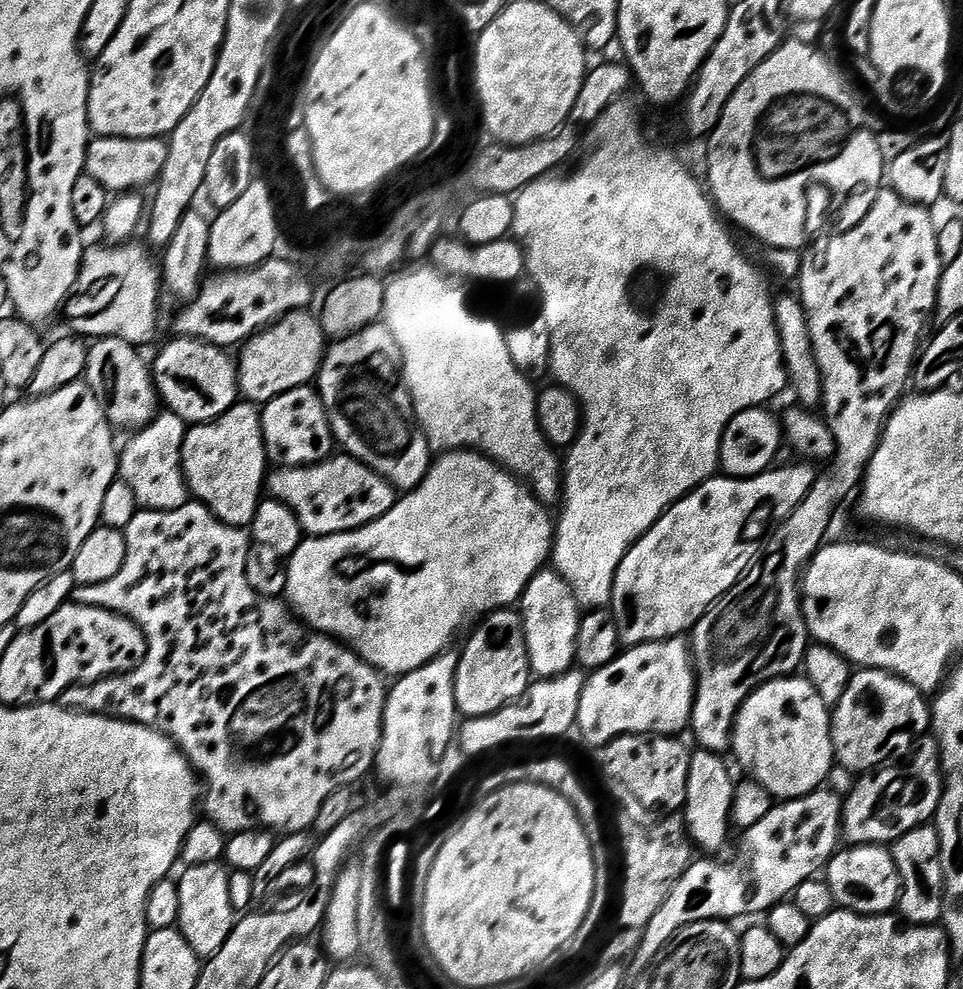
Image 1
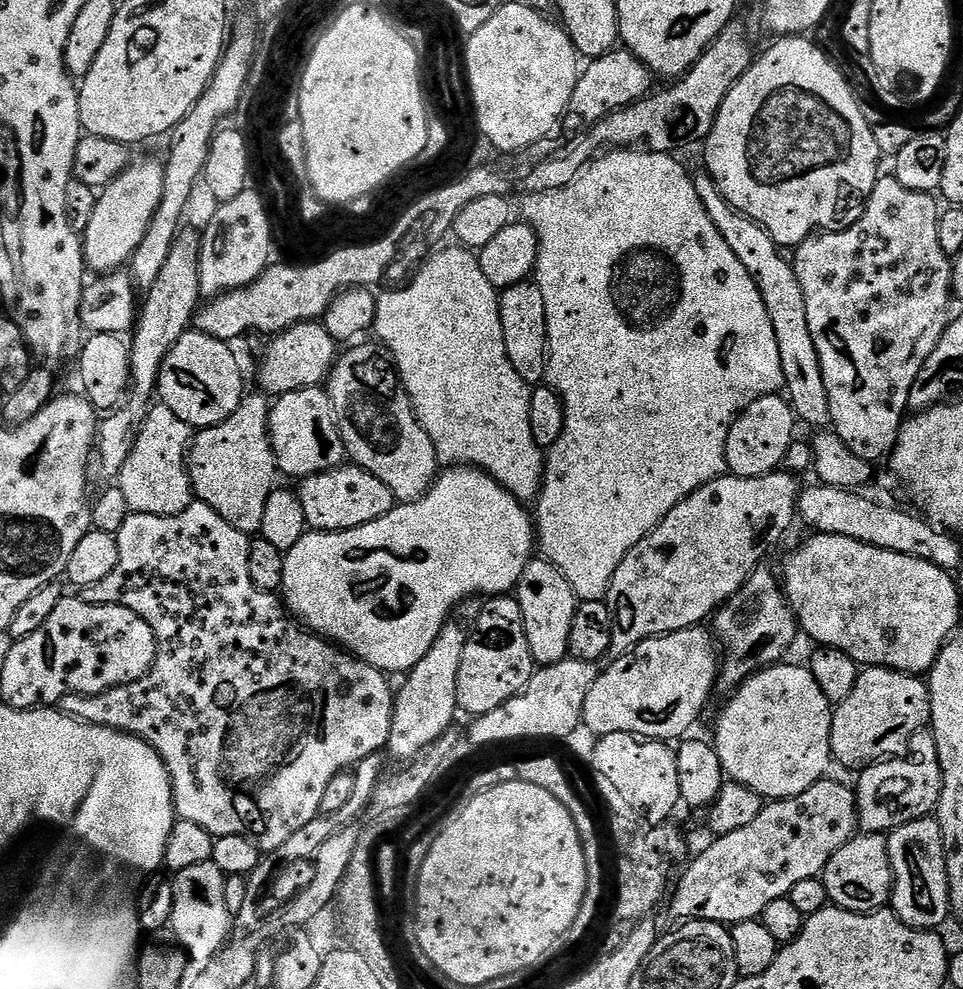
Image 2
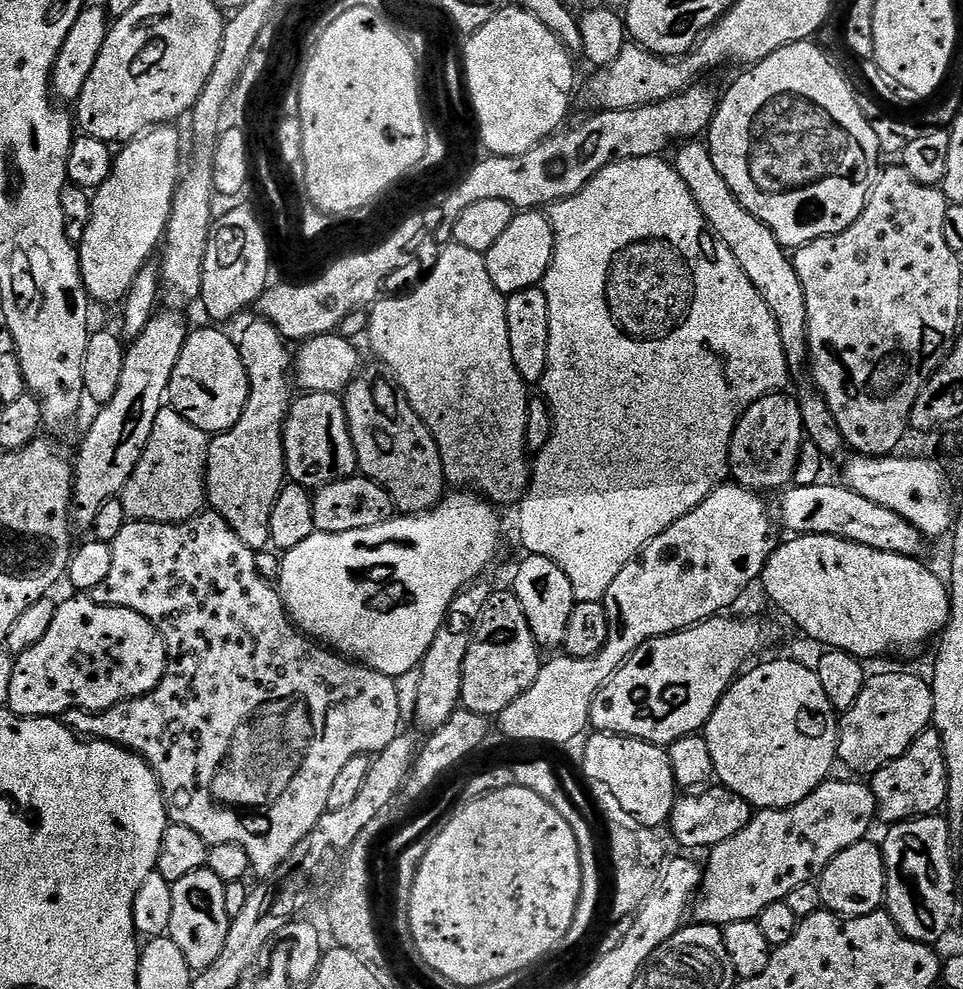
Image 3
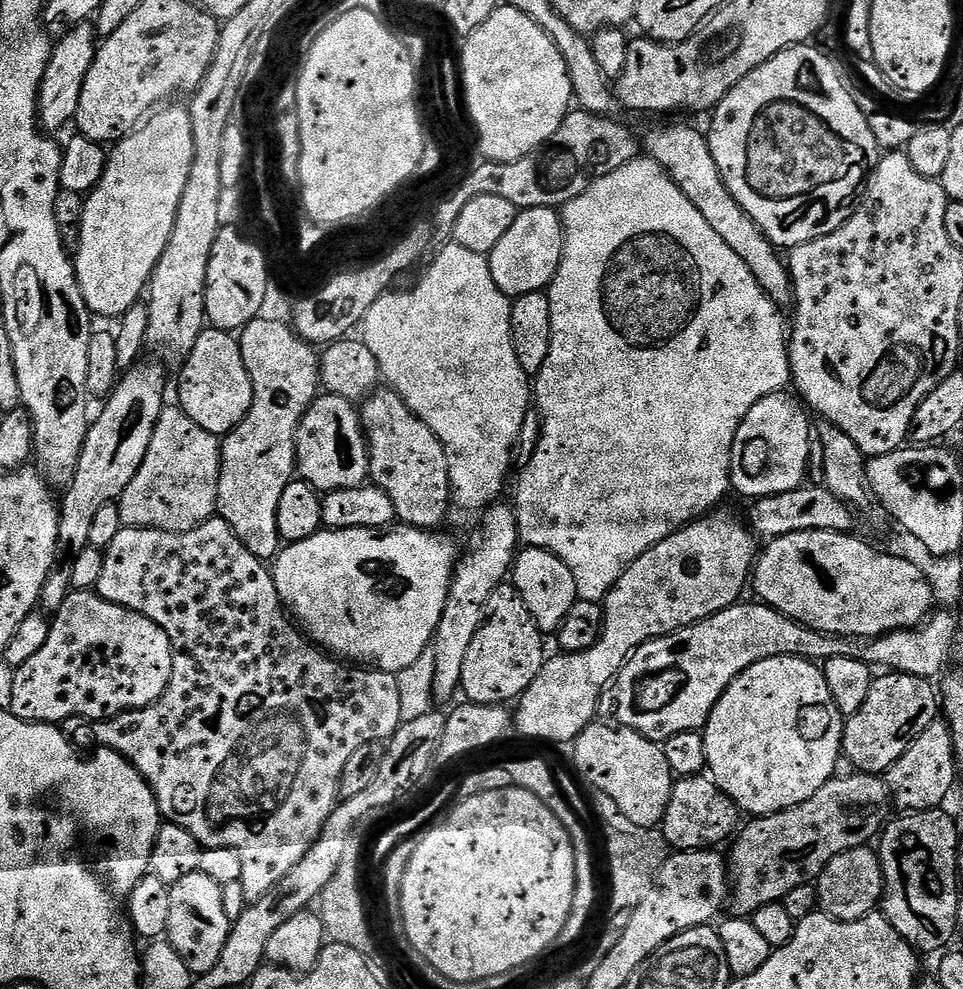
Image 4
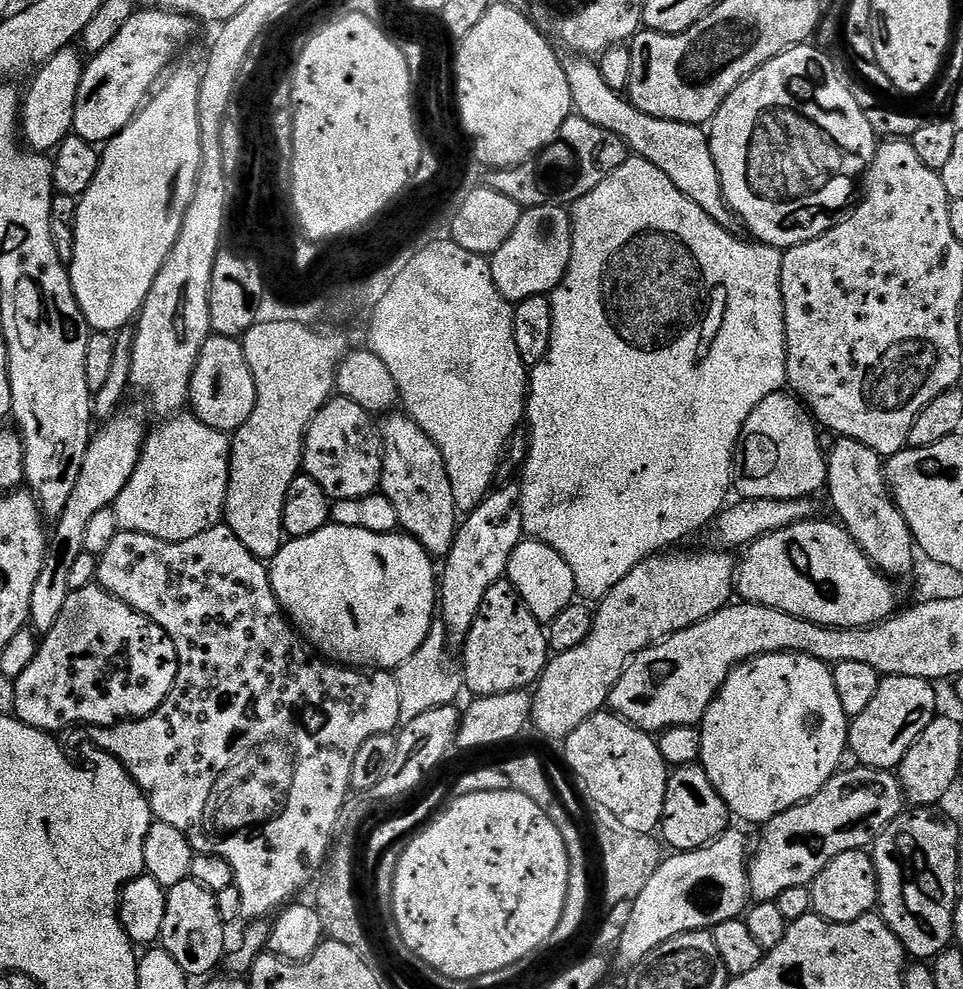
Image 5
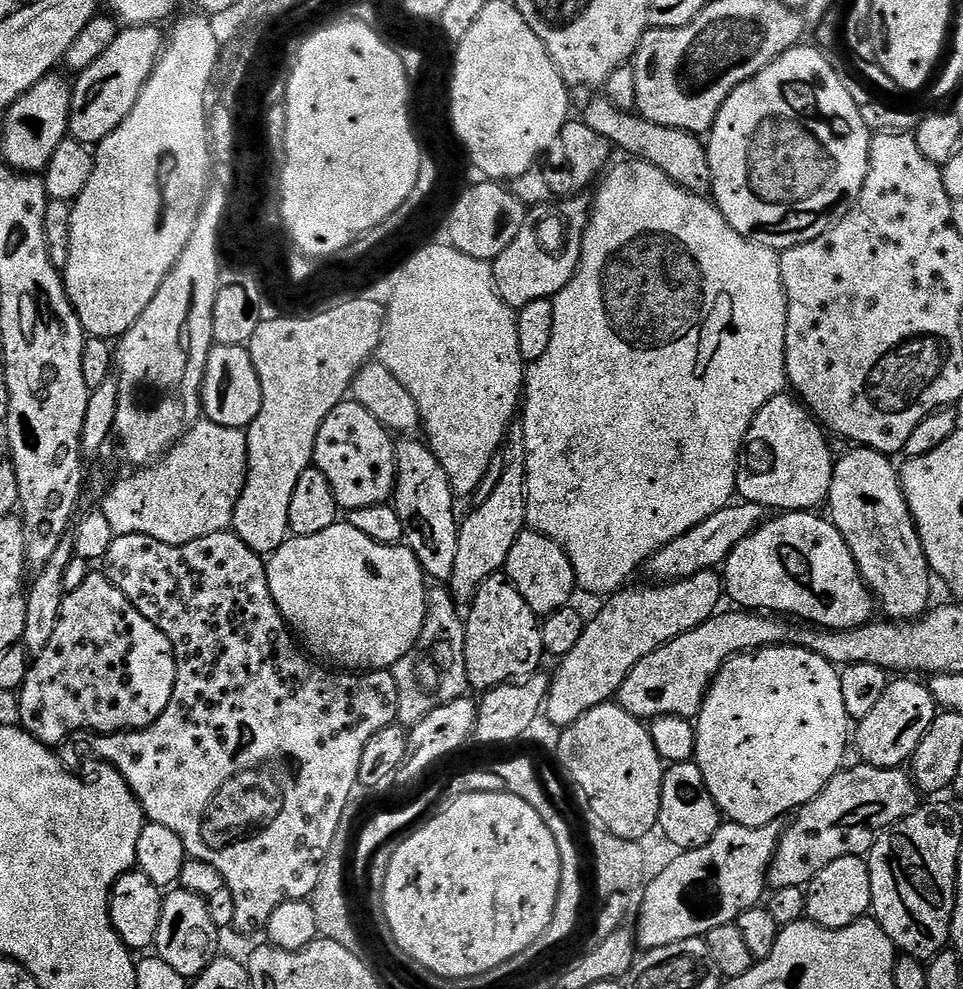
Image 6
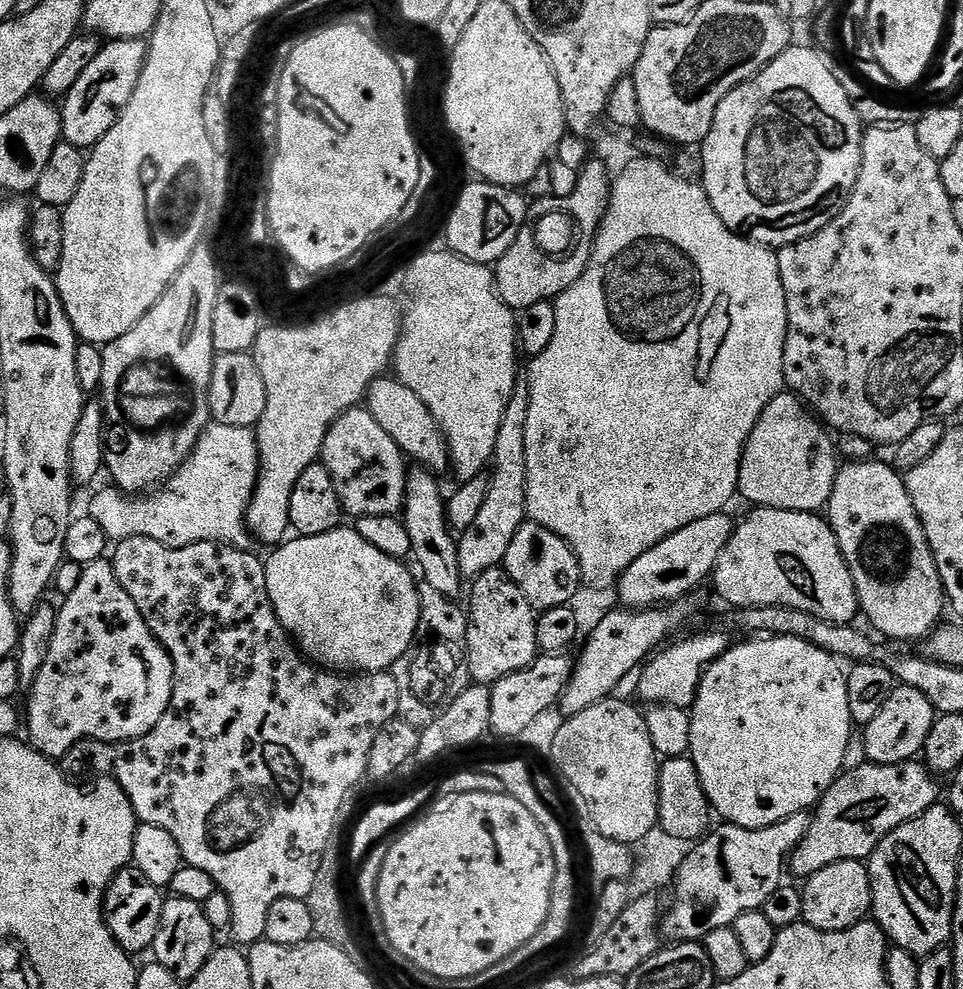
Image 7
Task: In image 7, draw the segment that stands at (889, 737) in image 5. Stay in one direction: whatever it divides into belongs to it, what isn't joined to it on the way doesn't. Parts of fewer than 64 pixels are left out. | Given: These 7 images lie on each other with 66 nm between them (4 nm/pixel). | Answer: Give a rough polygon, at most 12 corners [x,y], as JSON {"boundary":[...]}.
{"boundary":[[898,686],[863,725],[873,764],[923,753],[937,711],[918,690]]}

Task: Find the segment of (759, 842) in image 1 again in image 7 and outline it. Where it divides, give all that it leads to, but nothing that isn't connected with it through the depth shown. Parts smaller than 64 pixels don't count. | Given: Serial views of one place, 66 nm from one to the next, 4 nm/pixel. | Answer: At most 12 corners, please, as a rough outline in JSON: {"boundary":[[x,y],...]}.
{"boundary":[[916,760],[863,763],[816,805],[791,875],[867,861],[941,799]]}

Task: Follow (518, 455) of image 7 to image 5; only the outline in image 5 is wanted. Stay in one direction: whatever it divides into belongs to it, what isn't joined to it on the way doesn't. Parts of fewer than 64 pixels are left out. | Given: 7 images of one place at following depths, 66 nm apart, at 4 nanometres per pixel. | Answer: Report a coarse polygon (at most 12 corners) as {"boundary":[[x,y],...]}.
{"boundary":[[519,483],[463,517],[438,576],[449,645],[466,642],[523,539]]}

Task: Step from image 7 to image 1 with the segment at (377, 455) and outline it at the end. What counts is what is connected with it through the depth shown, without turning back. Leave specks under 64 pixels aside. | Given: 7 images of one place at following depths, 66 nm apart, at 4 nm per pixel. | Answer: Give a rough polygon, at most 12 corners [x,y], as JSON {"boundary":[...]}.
{"boundary":[[315,387],[263,405],[264,449],[276,468],[333,455],[330,418]]}

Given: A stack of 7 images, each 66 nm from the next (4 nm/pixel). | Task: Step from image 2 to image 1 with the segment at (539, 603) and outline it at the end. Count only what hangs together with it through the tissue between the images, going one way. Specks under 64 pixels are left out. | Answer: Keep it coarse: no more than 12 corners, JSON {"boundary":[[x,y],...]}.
{"boundary":[[541,570],[521,594],[531,675],[573,671],[582,609]]}

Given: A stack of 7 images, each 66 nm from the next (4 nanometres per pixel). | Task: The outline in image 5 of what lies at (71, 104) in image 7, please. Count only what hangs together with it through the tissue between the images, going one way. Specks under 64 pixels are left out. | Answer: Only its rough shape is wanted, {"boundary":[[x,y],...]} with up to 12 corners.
{"boundary":[[134,11],[87,61],[73,133],[97,146],[140,113],[197,21]]}

